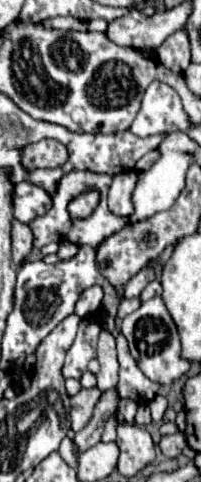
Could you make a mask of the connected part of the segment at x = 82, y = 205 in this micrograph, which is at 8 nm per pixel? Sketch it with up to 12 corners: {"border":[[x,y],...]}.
{"border":[[85,191],[69,203],[69,213],[83,219],[95,209],[99,193]]}

